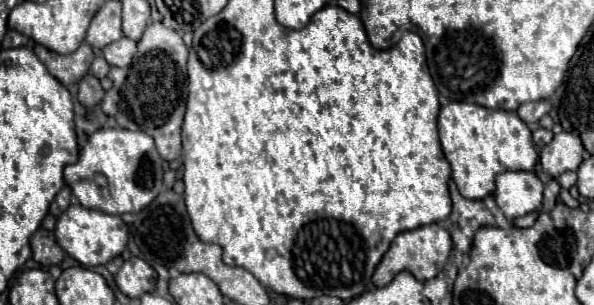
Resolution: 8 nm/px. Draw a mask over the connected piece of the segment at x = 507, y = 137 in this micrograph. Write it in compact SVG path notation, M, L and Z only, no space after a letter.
M450 102L440 110L438 130L444 156L452 166L452 178L462 196L470 196L470 200L484 200L492 196L498 174L508 170L532 170L538 162L530 128L518 118L516 112L490 110L468 102Z

